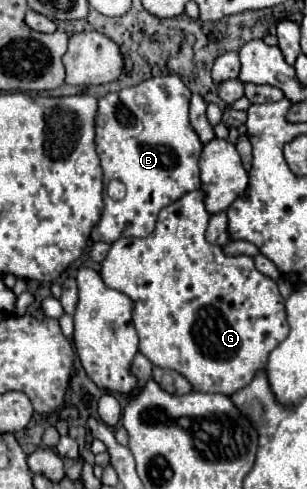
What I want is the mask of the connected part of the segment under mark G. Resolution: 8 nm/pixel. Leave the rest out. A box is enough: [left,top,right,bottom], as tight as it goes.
[101,190,289,396]

